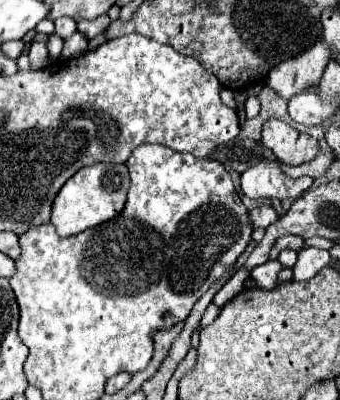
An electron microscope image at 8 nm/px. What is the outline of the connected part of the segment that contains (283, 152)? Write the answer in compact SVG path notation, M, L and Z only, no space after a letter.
M269 119L263 125L261 143L269 147L281 163L301 165L313 161L319 153L319 141L299 133L281 119Z

